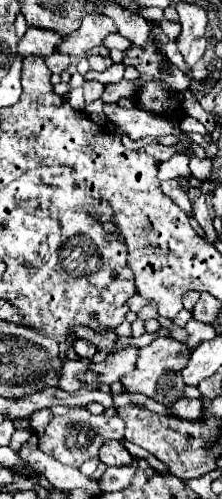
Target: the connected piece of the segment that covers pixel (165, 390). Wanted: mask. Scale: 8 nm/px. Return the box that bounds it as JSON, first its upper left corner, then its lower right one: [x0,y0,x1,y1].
[120,337,192,405]

